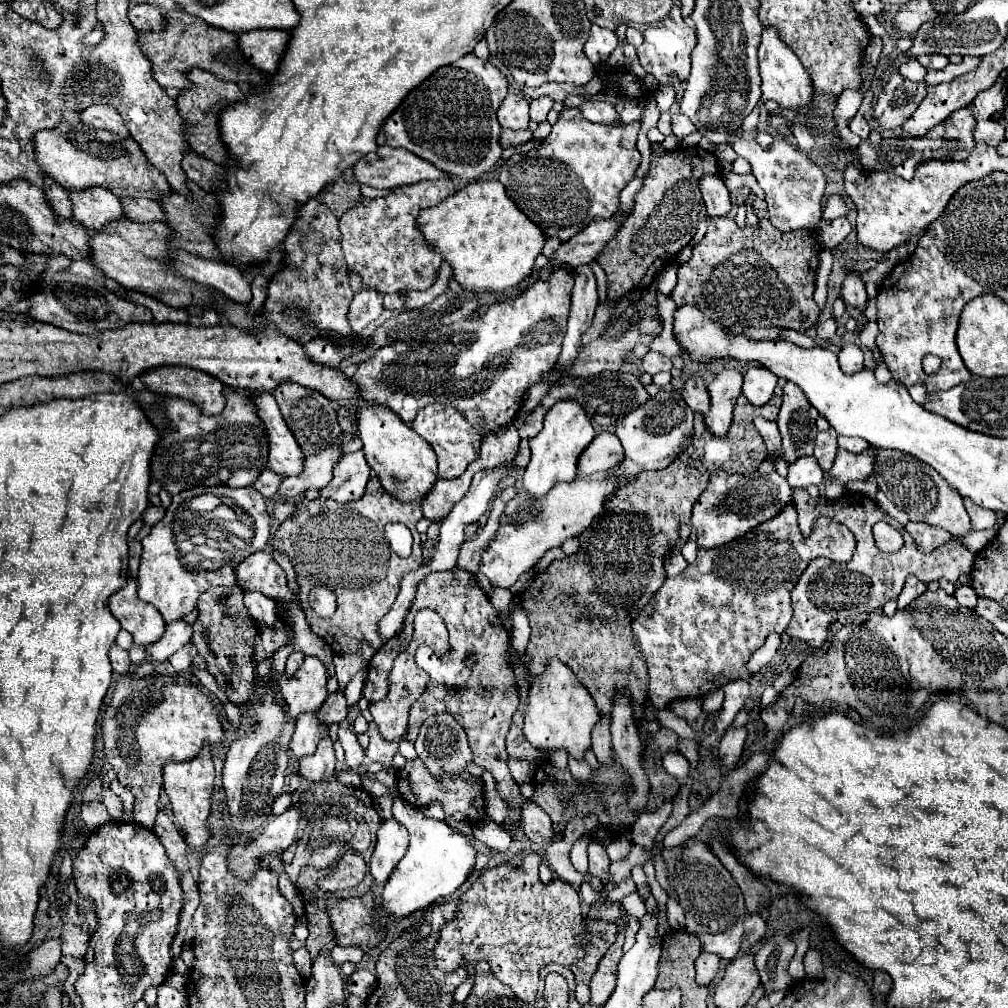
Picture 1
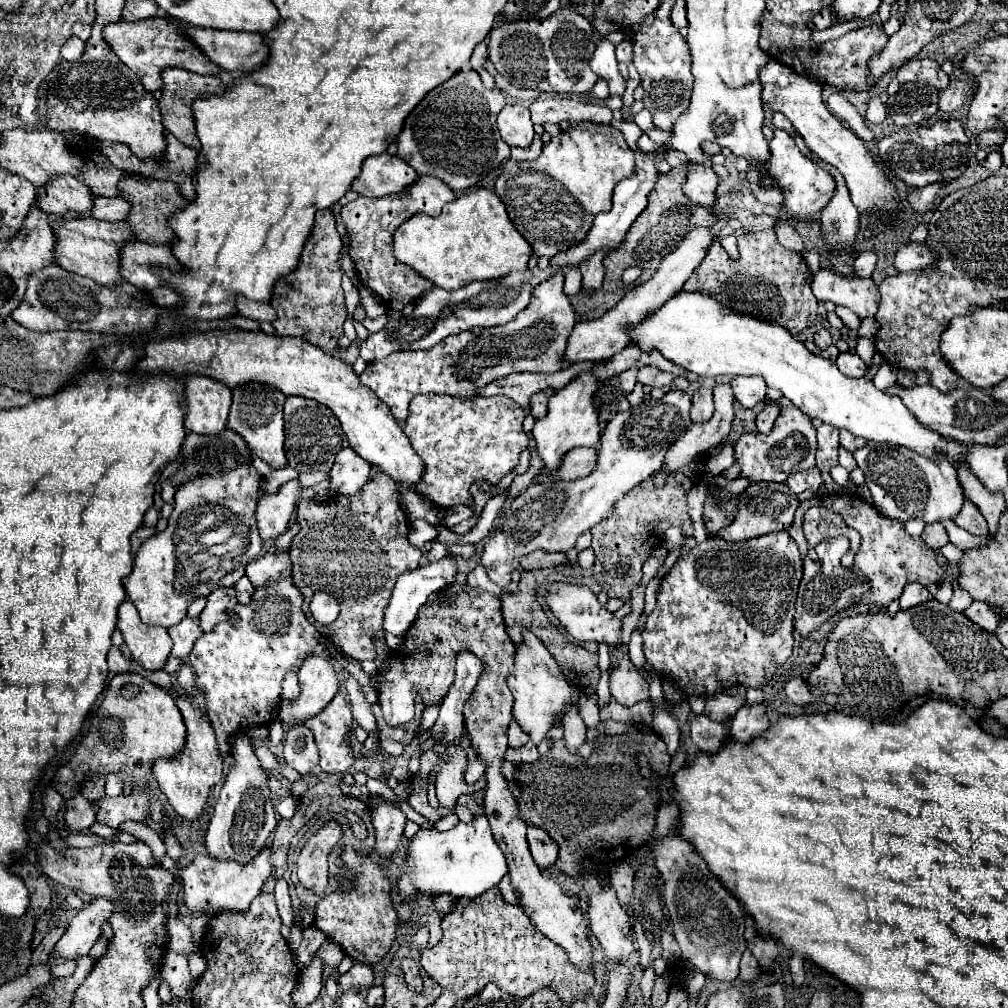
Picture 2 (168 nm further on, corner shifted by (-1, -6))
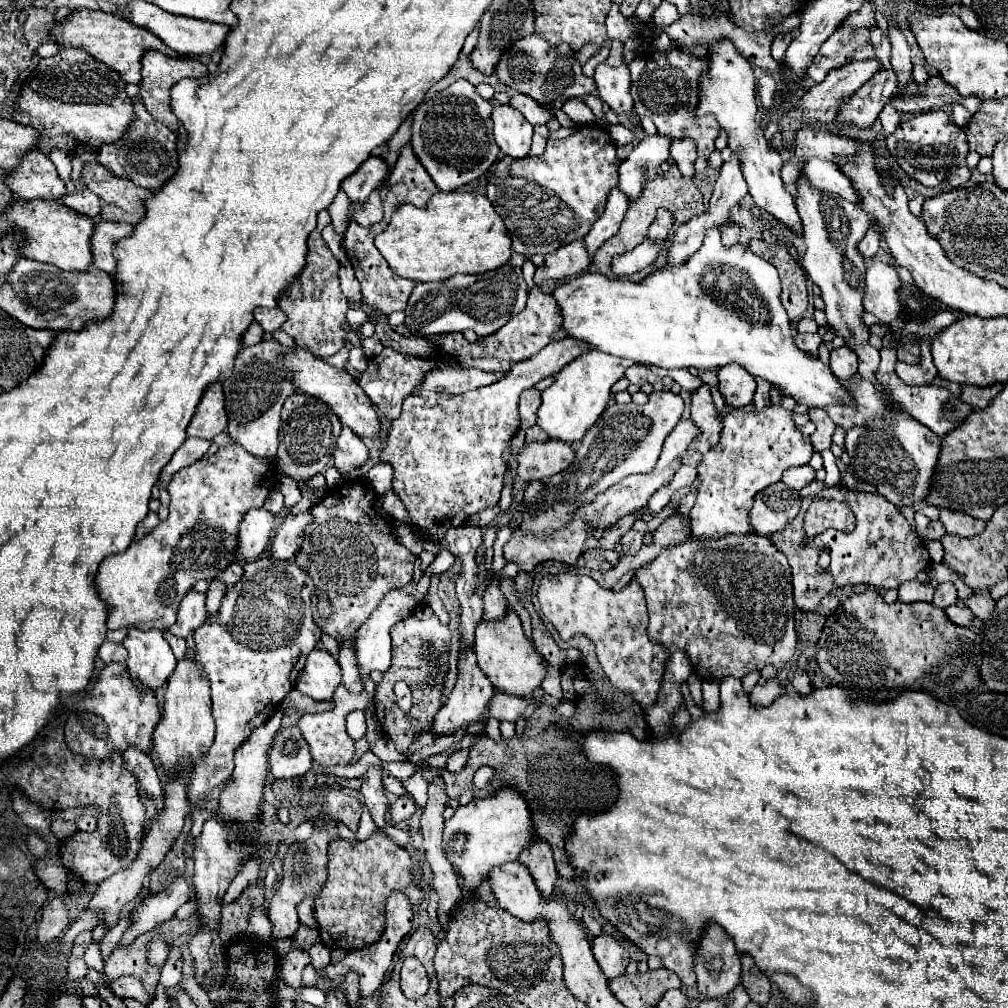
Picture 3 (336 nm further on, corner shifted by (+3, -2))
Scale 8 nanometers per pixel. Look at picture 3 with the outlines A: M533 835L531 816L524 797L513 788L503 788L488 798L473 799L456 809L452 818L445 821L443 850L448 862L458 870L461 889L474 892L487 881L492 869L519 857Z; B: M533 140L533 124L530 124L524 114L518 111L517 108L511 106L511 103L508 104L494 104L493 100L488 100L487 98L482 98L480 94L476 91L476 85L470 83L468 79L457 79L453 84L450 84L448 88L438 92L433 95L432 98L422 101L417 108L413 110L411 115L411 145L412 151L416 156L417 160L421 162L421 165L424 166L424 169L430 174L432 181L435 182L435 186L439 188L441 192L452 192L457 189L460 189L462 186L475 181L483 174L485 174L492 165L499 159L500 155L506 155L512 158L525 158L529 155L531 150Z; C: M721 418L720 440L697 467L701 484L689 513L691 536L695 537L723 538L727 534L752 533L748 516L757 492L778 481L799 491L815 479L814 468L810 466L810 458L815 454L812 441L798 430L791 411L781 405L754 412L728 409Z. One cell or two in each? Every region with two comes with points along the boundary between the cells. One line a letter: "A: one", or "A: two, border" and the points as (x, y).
A: one
B: two, border (495, 104), (490, 115), (492, 136), (501, 153)
C: two, border (809, 463), (789, 467), (781, 475), (781, 480)

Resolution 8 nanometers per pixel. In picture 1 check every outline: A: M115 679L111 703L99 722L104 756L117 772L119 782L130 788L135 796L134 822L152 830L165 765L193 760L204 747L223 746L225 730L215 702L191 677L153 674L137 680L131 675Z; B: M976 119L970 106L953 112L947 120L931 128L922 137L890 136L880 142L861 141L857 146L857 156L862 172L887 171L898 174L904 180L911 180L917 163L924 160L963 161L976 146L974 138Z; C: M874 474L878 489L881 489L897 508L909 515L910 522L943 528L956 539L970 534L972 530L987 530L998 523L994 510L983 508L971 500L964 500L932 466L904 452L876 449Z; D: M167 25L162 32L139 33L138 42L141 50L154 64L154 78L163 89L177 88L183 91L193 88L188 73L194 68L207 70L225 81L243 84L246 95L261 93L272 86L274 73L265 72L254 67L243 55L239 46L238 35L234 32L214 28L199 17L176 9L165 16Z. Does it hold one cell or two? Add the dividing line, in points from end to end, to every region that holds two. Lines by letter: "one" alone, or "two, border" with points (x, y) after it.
A: one
B: one
C: two, border (965, 500), (963, 504), (970, 518), (972, 529)
D: one

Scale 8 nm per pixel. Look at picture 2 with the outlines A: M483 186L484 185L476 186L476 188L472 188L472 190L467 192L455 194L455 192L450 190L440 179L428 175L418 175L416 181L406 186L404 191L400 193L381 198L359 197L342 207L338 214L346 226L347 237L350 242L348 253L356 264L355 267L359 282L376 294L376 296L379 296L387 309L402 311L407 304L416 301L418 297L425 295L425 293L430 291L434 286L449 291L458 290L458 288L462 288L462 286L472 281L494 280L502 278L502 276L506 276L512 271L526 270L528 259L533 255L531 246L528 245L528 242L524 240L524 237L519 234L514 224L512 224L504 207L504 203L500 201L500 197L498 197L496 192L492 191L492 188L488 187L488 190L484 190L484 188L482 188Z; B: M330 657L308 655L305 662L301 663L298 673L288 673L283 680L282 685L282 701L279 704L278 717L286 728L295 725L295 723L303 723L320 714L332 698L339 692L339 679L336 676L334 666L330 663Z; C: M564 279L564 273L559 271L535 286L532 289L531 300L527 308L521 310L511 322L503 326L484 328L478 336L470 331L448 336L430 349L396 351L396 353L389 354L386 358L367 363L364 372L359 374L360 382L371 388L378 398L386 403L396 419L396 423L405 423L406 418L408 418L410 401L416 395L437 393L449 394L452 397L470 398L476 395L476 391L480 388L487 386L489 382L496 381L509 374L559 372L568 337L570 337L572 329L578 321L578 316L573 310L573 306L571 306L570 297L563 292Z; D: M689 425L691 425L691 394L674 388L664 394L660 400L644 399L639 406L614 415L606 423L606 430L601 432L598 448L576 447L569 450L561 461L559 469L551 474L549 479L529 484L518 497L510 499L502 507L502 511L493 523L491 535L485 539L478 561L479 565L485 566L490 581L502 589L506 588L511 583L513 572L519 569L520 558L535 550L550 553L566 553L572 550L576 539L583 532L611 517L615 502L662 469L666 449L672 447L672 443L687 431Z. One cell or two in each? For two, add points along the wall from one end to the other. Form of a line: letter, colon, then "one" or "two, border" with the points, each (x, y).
A: two, border (457, 194), (436, 215), (425, 212), (411, 215), (392, 235), (393, 255), (434, 285)
B: two, border (296, 673), (300, 690), (299, 695), (296, 699), (292, 700), (282, 699)
C: one
D: two, border (596, 448), (596, 463), (587, 475), (571, 480), (550, 478)

